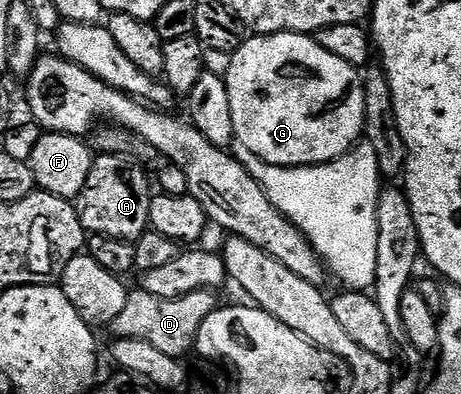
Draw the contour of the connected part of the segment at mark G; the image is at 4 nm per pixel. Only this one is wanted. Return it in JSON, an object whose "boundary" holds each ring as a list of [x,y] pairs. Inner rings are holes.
{"boundary":[[[260,34],[251,36],[243,43],[243,47],[230,55],[231,62],[225,69],[227,87],[229,88],[229,108],[233,108],[233,128],[235,129],[235,142],[240,146],[249,148],[253,156],[261,156],[271,166],[319,166],[323,162],[331,162],[346,154],[364,137],[363,121],[365,120],[365,92],[360,71],[354,66],[345,64],[333,52],[325,52],[321,44],[309,34]]]}

